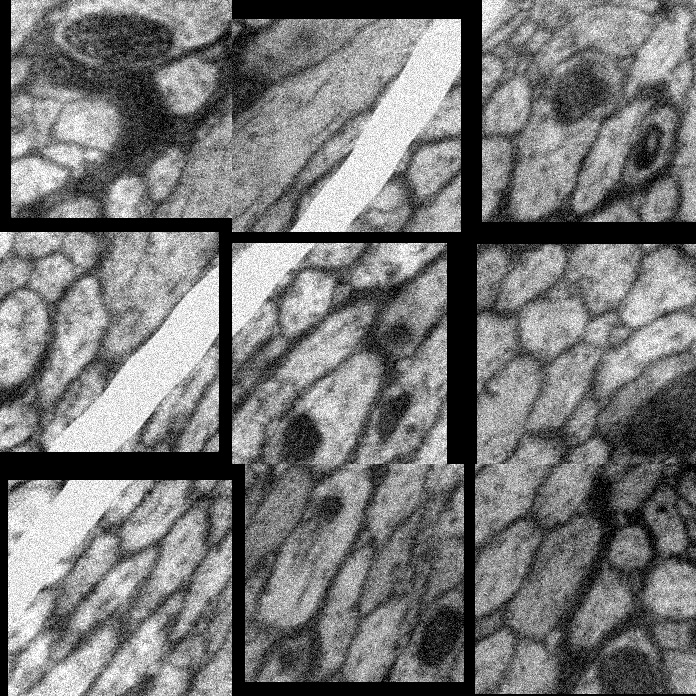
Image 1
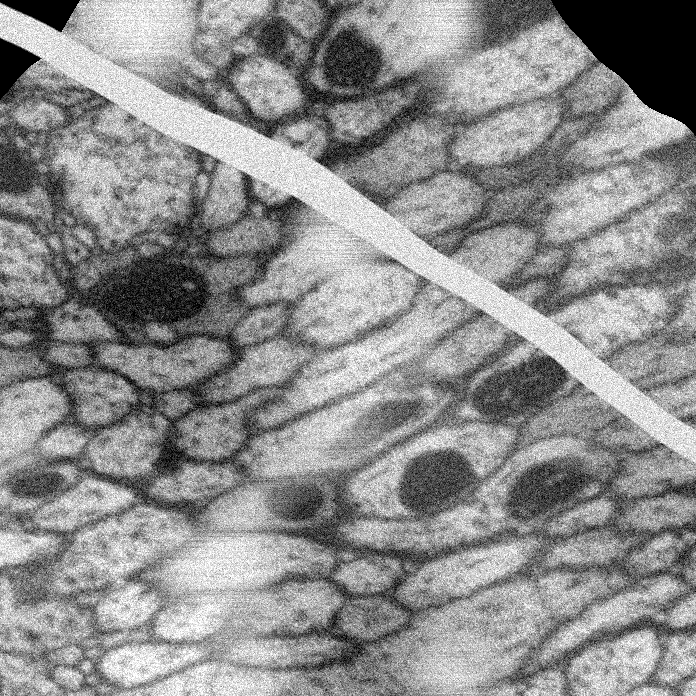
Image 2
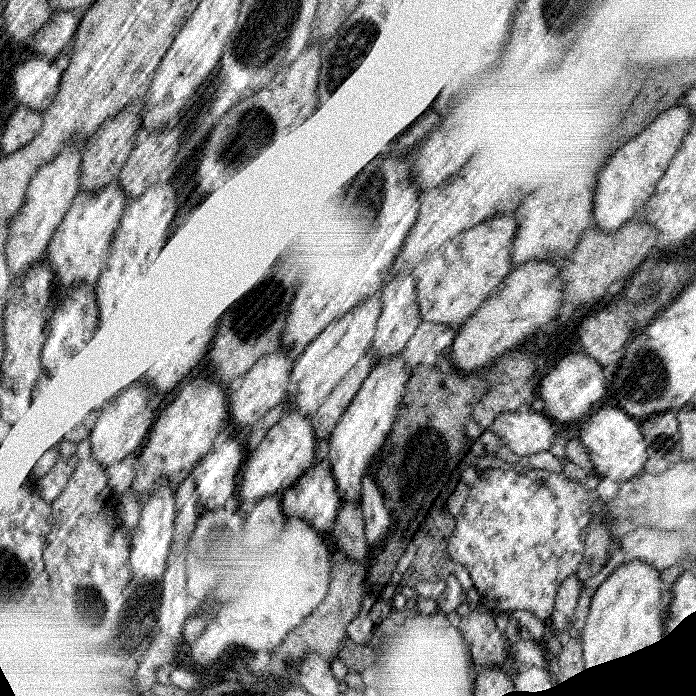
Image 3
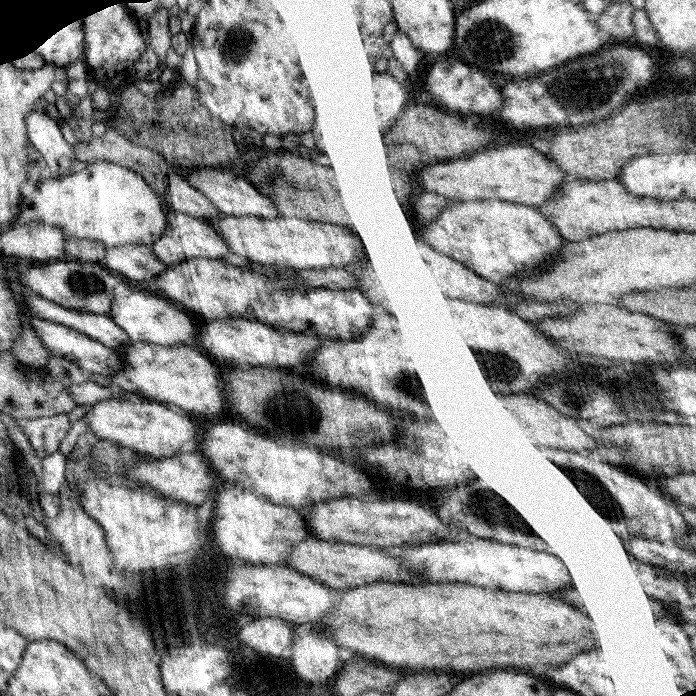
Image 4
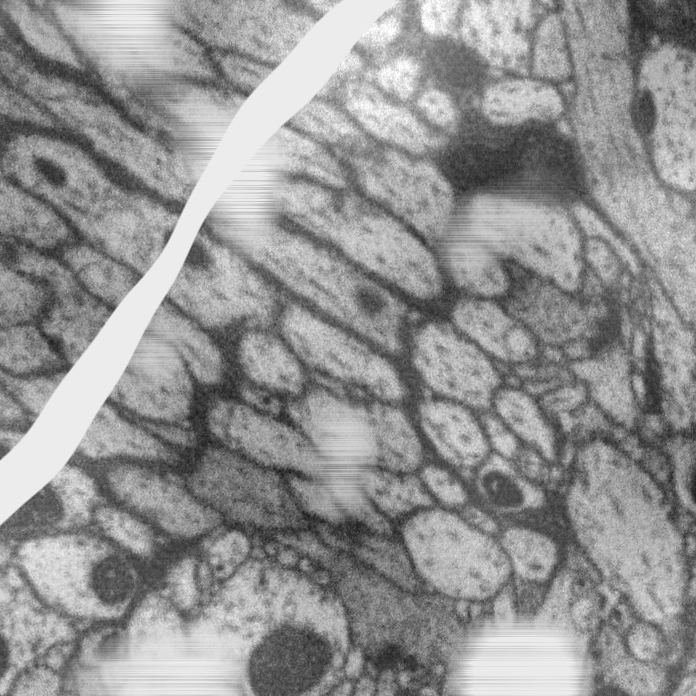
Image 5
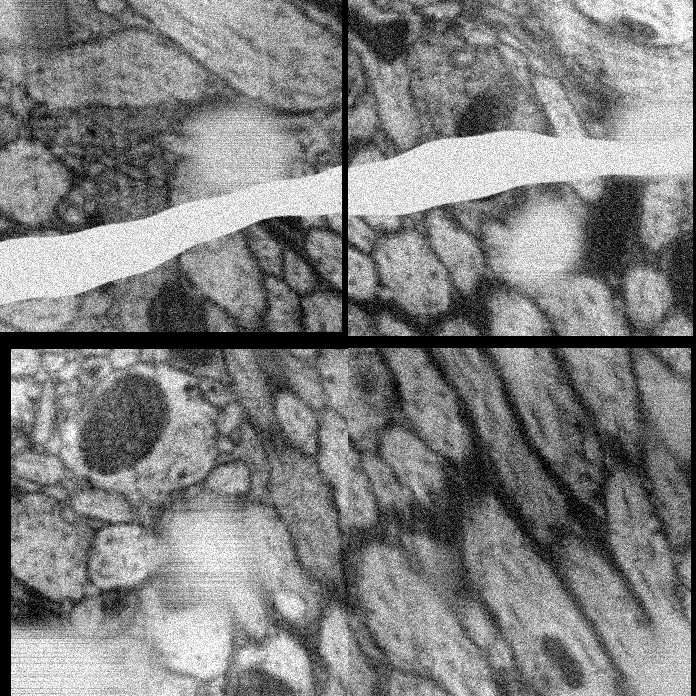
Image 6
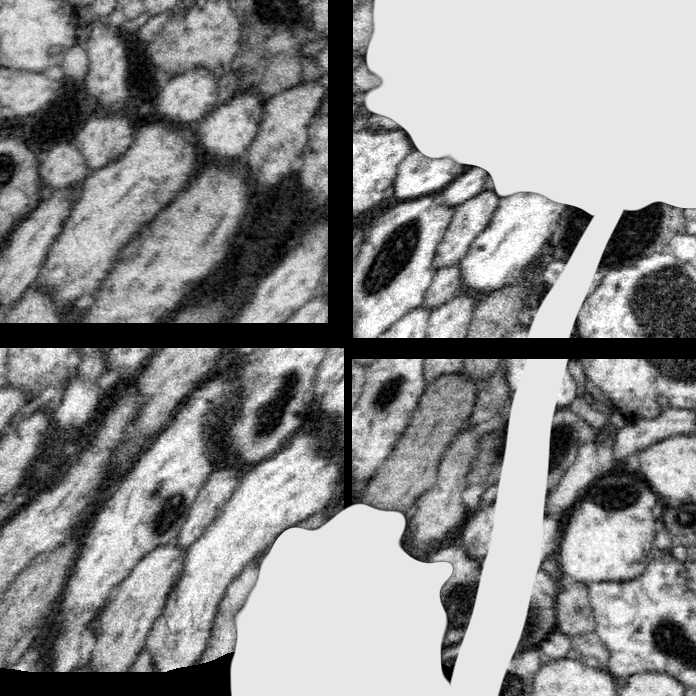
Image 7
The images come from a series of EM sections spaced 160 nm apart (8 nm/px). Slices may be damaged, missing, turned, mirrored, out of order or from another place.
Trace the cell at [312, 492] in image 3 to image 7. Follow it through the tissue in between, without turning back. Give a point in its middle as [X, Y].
[471, 217]

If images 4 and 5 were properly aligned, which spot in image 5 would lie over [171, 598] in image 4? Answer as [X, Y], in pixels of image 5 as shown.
[540, 176]

